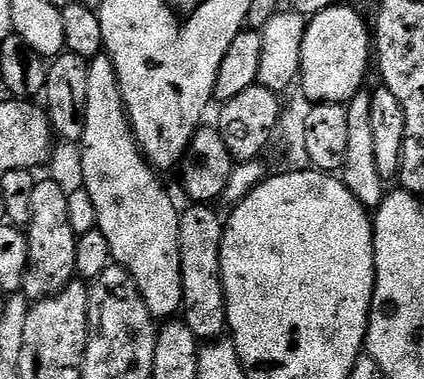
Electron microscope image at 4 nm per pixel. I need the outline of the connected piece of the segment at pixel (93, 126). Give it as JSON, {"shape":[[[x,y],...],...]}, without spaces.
{"shape":[[[105,54],[88,63],[88,110],[80,149],[82,187],[95,206],[96,228],[108,240],[111,261],[128,270],[155,321],[177,317],[182,312],[184,298],[180,274],[180,208],[166,193],[163,177],[150,167],[138,147],[126,116],[116,70]]]}

